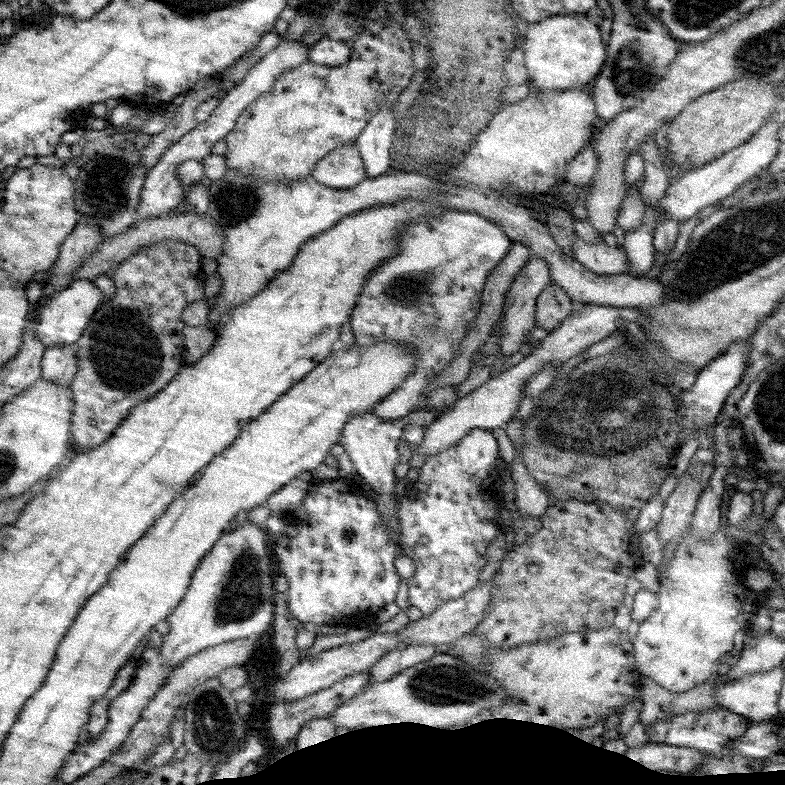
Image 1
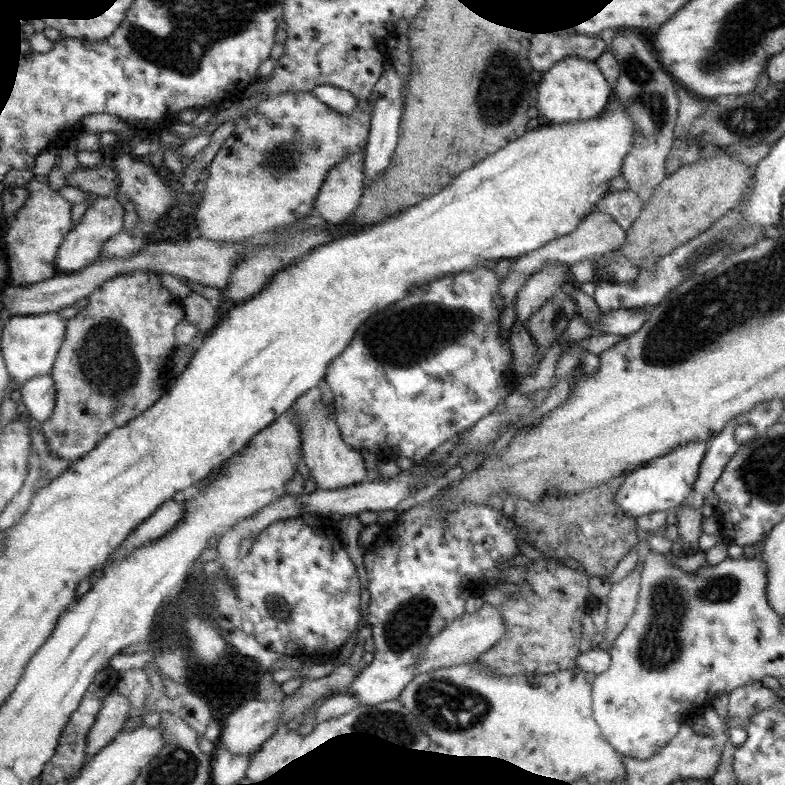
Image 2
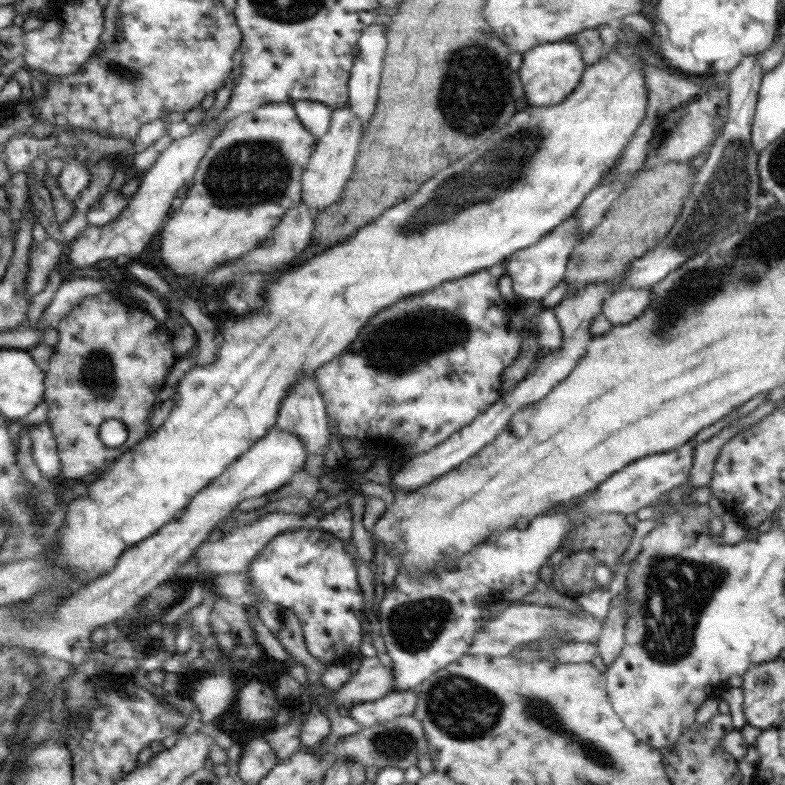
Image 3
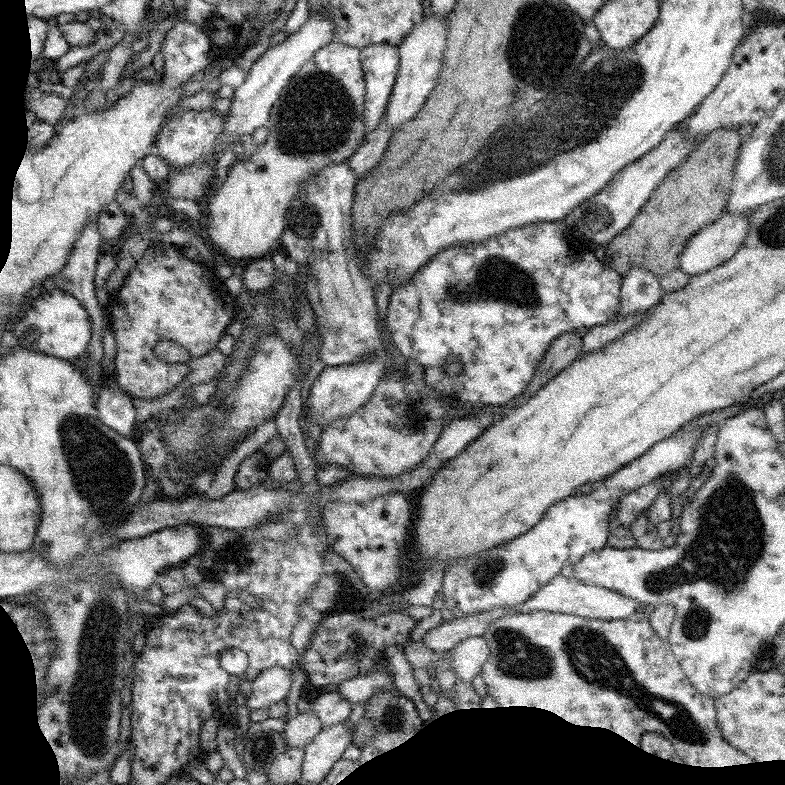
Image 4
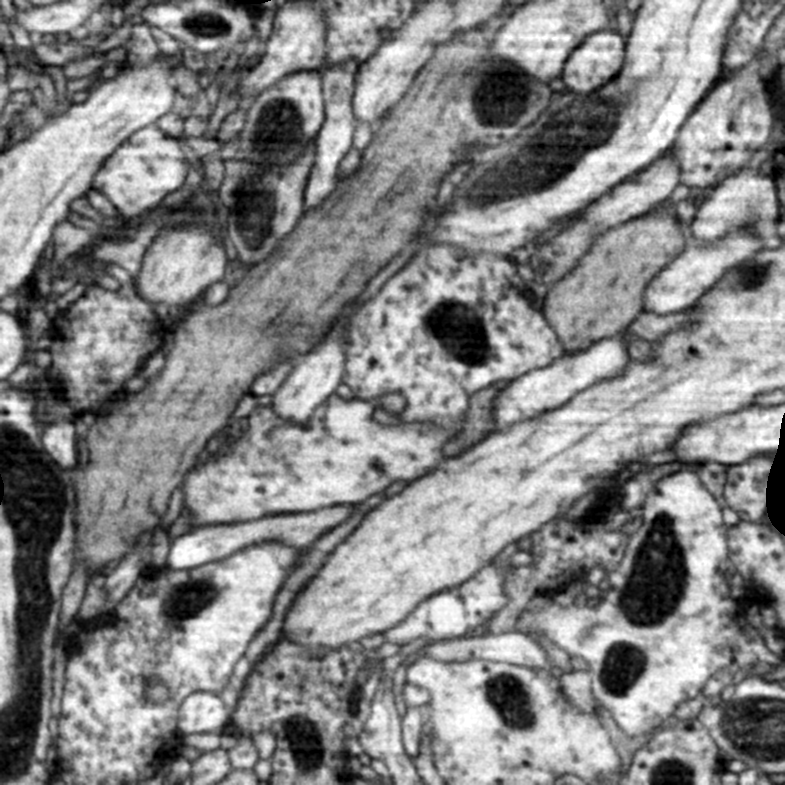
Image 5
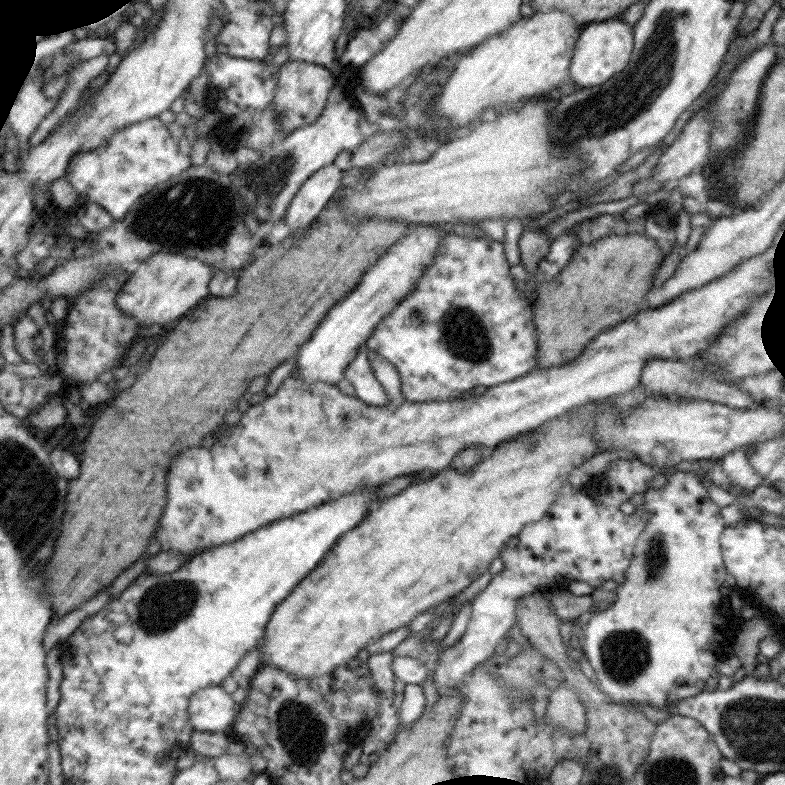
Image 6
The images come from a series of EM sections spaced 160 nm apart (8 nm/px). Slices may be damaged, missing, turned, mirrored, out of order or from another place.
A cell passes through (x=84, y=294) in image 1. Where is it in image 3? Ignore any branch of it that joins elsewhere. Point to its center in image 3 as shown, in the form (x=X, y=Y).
(x=12, y=379)

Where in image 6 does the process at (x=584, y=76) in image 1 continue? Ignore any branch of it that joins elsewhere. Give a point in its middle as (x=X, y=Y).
(x=603, y=49)

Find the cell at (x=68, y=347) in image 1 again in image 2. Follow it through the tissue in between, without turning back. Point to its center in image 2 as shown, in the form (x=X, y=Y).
(x=40, y=395)

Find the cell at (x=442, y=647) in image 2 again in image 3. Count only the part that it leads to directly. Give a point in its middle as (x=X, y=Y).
(x=519, y=625)

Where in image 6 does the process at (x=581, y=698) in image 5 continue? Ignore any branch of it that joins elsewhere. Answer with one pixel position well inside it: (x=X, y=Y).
(x=563, y=710)

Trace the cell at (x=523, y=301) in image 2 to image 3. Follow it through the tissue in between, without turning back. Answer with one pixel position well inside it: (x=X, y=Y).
(x=535, y=270)

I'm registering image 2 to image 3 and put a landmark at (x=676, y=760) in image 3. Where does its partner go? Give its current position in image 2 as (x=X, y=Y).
(x=654, y=773)

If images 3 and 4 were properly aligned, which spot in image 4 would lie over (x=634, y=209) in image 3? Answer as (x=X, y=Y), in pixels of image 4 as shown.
(x=700, y=163)

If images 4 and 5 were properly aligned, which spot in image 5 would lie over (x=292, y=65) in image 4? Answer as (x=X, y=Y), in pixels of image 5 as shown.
(x=250, y=97)

